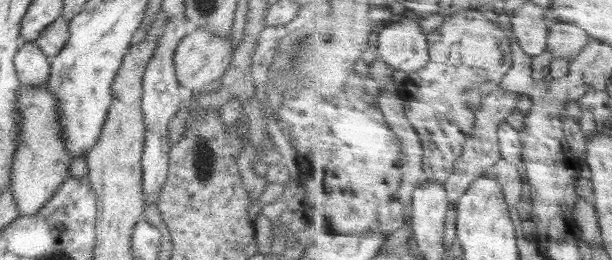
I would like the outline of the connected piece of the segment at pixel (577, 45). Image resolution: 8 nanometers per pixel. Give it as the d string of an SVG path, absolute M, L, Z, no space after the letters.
M561 21L550 27L548 42L556 58L566 57L573 62L589 45L589 33L576 23Z

